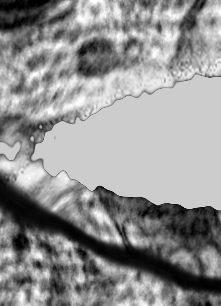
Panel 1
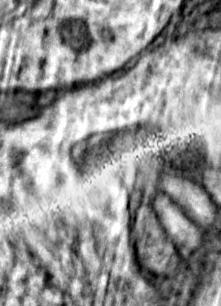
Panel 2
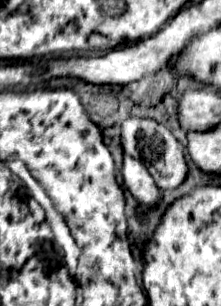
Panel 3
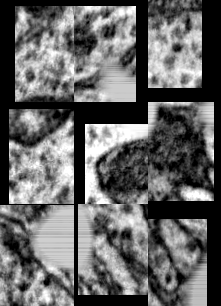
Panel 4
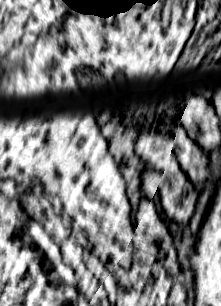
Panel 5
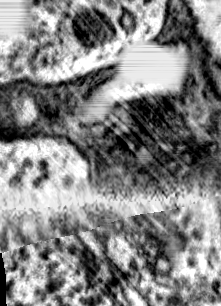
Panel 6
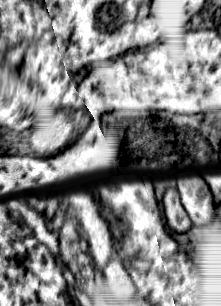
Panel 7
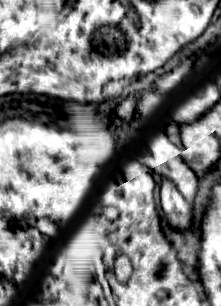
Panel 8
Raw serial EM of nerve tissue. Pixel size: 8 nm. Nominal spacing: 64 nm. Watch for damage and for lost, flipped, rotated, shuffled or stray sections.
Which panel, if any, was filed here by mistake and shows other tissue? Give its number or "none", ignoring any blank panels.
none

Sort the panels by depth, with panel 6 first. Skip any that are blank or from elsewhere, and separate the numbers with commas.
6, 1, 7, 4, 2, 5, 8, 3

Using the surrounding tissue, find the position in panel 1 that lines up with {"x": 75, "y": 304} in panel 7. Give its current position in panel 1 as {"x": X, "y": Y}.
{"x": 65, "y": 288}

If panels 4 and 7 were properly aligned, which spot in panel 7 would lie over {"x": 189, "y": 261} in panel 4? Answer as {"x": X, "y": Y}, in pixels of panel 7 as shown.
{"x": 197, "y": 206}

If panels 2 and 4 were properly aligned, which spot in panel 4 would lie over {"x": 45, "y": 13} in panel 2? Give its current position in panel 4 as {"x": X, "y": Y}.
{"x": 69, "y": 24}

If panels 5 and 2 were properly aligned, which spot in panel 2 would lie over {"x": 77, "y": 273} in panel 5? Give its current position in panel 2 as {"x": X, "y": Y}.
{"x": 75, "y": 281}

